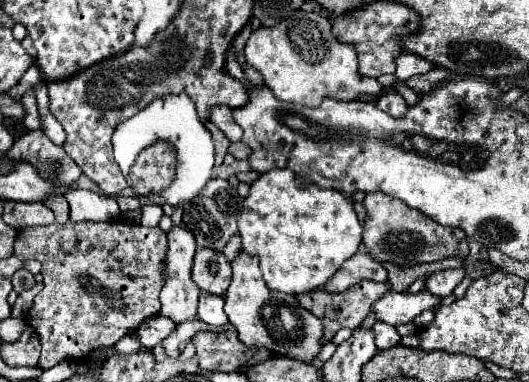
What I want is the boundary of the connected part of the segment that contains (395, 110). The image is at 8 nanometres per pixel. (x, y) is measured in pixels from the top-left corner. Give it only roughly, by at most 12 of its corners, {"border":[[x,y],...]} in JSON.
{"border":[[397,91],[379,97],[377,107],[395,119],[405,117],[407,103]]}

